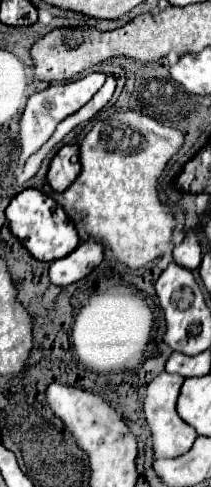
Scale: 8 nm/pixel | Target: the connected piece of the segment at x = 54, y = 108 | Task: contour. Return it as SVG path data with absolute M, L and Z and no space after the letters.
M89 73L87 77L83 79L77 79L77 81L71 81L69 85L65 83L59 83L59 85L51 85L39 93L35 93L29 101L27 101L27 107L25 107L25 113L21 117L21 155L19 155L19 163L23 165L55 131L55 127L69 115L73 115L75 111L79 111L99 89L101 85L105 83L105 75L103 73Z

